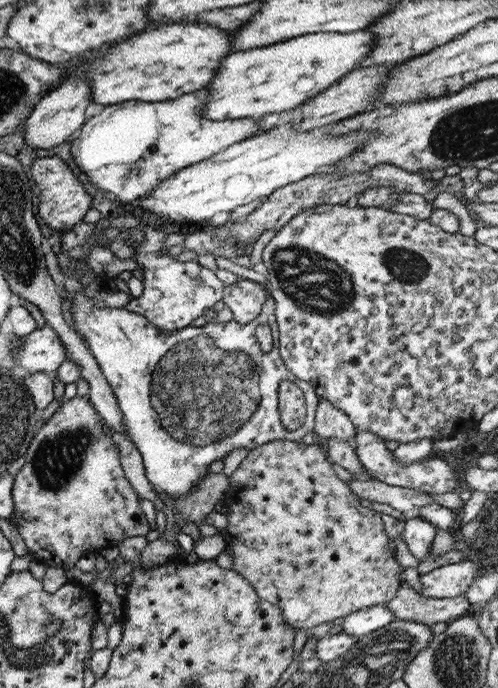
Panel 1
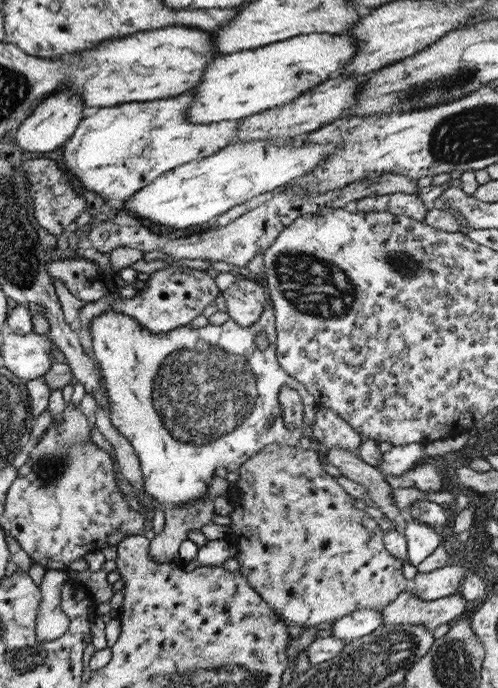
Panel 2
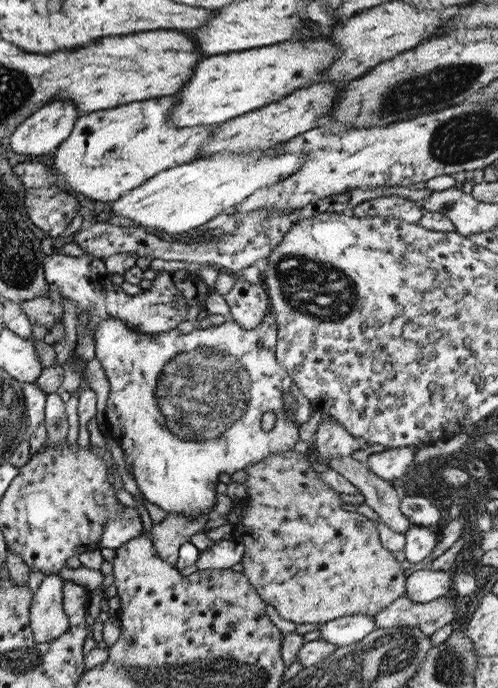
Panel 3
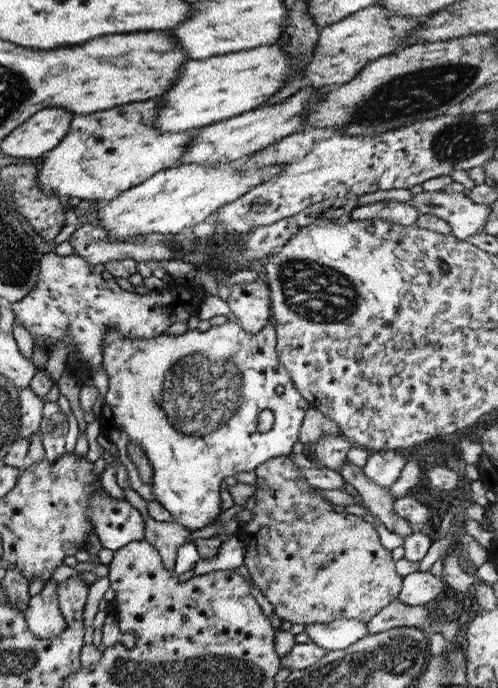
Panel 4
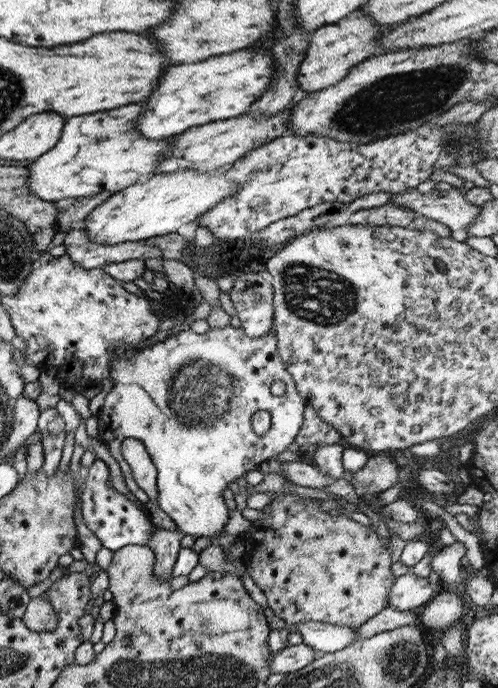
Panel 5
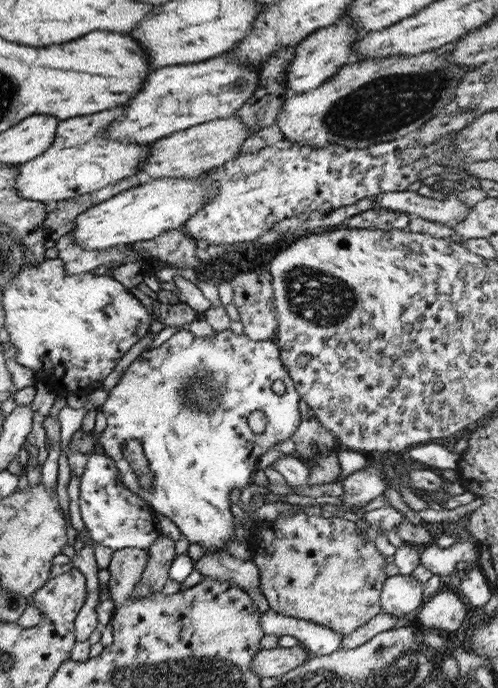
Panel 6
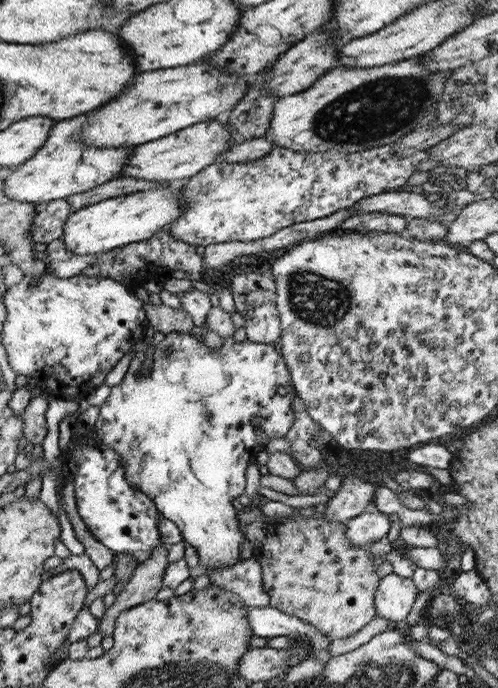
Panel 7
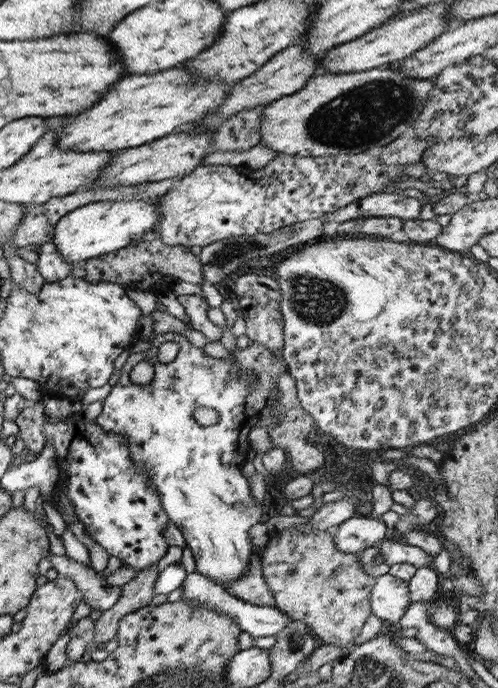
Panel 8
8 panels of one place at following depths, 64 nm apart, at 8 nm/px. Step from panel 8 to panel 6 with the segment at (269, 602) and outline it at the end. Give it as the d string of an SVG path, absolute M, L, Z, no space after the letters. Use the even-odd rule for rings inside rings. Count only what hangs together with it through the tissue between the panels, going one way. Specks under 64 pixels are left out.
M215 551L203 554L194 567L203 578L233 582L247 598L251 598L261 614L269 610L265 597L259 591L259 570L250 561L242 562L225 554L225 551Z

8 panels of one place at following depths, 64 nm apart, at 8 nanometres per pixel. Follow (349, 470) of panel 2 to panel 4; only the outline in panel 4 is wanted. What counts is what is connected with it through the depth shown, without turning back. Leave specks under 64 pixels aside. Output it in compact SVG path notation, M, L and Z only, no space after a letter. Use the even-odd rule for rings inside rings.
M344 462L338 473L357 490L369 514L375 515L387 530L398 534L401 538L412 533L415 527L397 516L394 509L396 498L391 495L388 487L375 484L363 474L362 467L353 466L351 463Z

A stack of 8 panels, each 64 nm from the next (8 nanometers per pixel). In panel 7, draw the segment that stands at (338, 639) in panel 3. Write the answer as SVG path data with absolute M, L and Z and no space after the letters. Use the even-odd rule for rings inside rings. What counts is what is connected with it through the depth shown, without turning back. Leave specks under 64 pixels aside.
M269 605L263 608L248 606L245 614L247 614L247 626L253 636L273 638L297 635L308 642L309 656L320 660L328 658L328 646L332 640L325 634L321 634L319 630L315 630L313 626L309 626Z

